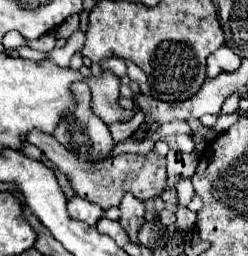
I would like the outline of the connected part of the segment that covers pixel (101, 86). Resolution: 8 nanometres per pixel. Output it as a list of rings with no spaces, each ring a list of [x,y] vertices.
[[[103,71],[101,77],[91,77],[83,79],[89,83],[91,93],[93,93],[93,111],[107,123],[125,123],[131,121],[133,111],[125,111],[119,107],[119,77],[113,75],[111,71]]]

